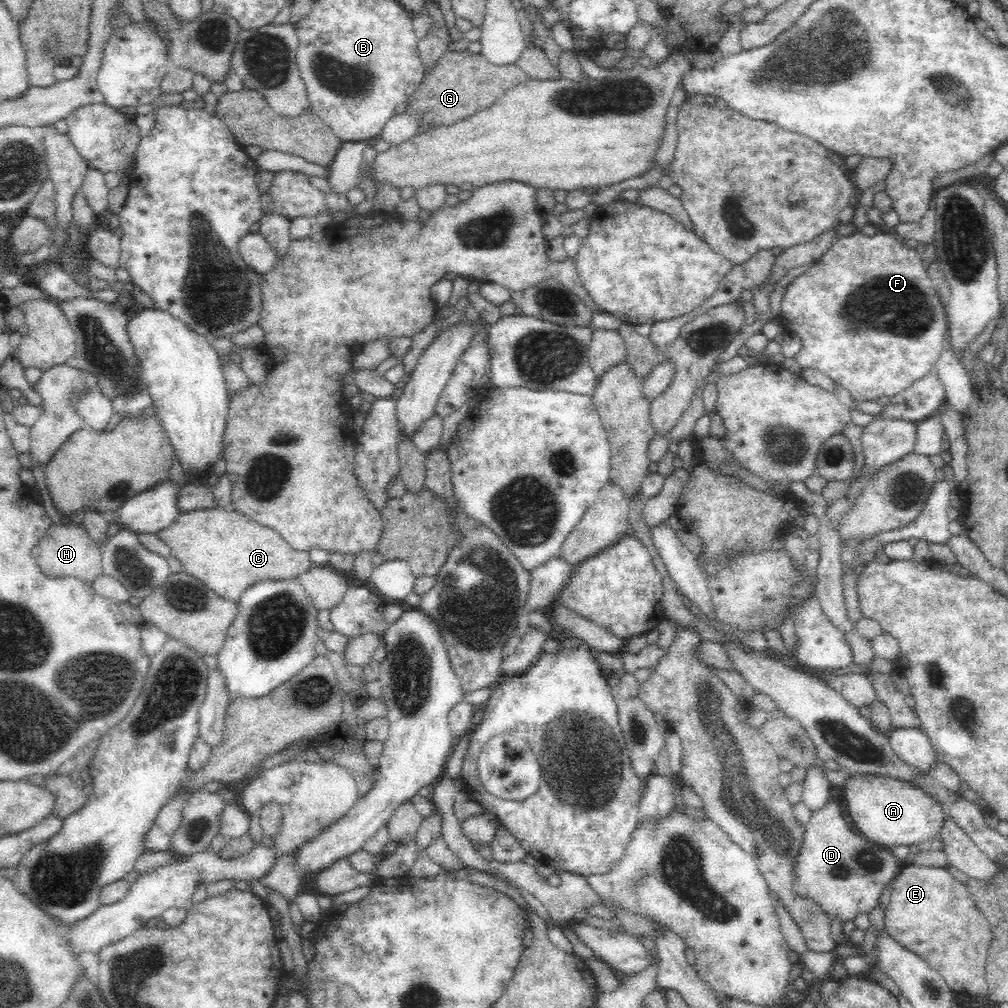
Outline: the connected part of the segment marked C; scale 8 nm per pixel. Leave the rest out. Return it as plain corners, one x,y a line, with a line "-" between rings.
213,507
180,513
176,522
157,536
169,546
171,556
182,562
184,573
200,579
229,601
237,601
256,582
288,580
313,568
308,551
295,550
276,530
261,526
236,510
226,512

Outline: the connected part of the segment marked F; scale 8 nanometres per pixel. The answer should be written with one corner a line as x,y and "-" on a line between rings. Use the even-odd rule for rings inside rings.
856,232
847,236
838,236
820,259
810,264
809,268
804,267
802,274
786,286
781,300
781,310
777,318
778,323
785,331
800,337
801,348
795,355
795,359
801,368
813,368
814,370
822,371
822,374
825,374
836,384
840,384
844,390
847,390
853,400
861,402
864,400
876,400
879,396
888,396
890,398
906,390
911,384
935,370
936,361
942,352
943,336
946,333
945,330
948,324
946,309
941,305
941,302
942,298
933,288
932,278
929,277
927,270
924,269
920,254
916,249
908,248
894,234
880,232
864,236
862,233

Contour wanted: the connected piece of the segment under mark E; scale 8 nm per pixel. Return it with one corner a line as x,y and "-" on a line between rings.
905,863
890,885
891,899
884,910
884,931
926,961
952,991
986,997
989,992
987,956
992,931
990,923
976,908
967,886
952,877
947,867

